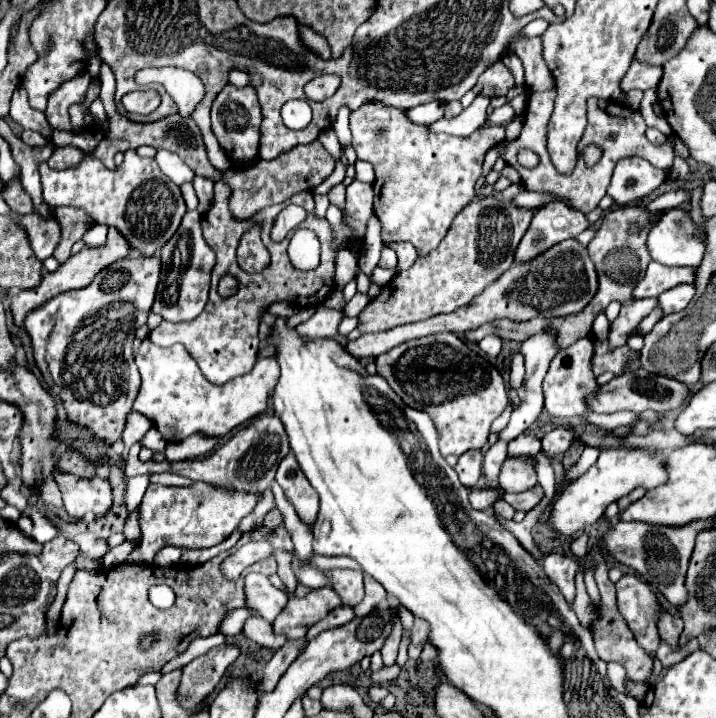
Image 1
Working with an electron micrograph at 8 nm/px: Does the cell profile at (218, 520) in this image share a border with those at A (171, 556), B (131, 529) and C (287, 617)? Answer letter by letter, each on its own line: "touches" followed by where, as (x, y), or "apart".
A: touches (164, 547)
B: touches (138, 524)
C: apart

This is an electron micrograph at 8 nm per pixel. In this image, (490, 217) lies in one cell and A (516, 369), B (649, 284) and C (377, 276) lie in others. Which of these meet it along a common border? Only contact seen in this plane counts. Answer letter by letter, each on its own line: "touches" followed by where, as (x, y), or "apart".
A: apart
B: apart
C: touches (388, 281)

